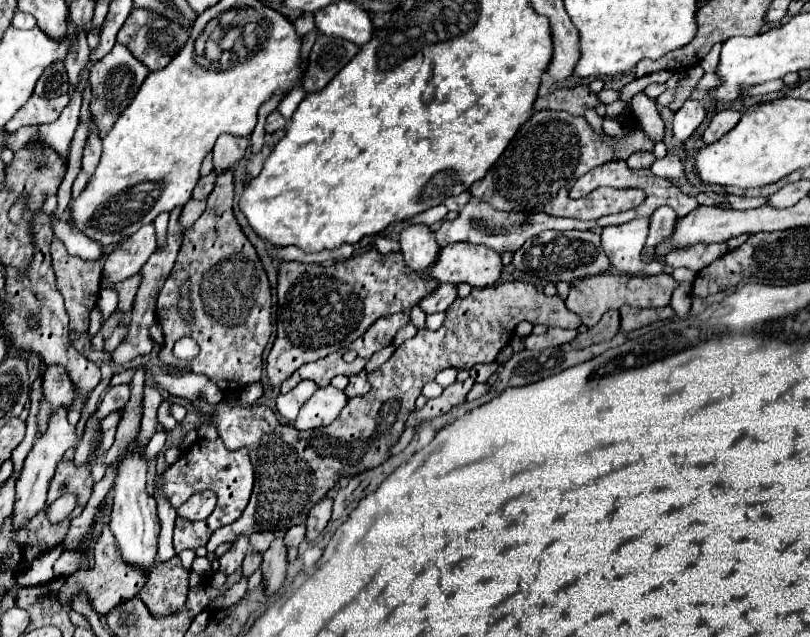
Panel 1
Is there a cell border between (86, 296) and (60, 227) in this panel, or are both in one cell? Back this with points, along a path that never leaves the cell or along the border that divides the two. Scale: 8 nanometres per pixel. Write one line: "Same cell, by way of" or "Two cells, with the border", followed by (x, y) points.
Two cells, with the border (54, 238), (60, 239), (71, 255), (80, 257), (85, 261), (100, 262), (100, 258), (105, 257)

